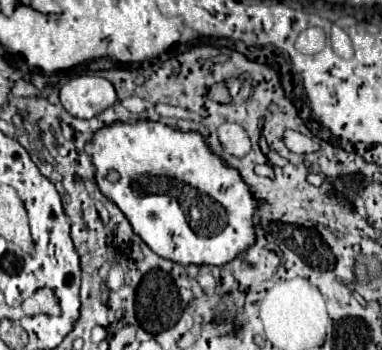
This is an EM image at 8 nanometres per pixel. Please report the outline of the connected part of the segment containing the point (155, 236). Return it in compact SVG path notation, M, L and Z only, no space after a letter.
M114 123L94 133L90 155L96 165L100 191L114 201L132 223L132 229L160 257L182 265L224 265L254 243L254 211L258 201L240 173L214 155L200 133L182 133L162 123Z

